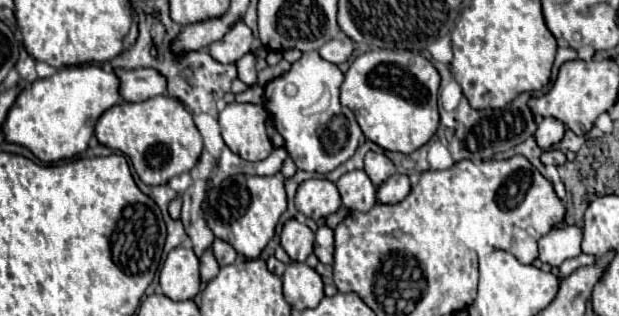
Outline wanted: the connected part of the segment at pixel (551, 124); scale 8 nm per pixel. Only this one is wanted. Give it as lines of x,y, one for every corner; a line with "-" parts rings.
547,117
543,119
543,123
537,127
537,133
535,133
535,141
539,147
543,149
551,149
555,147
565,135
565,125
553,117

